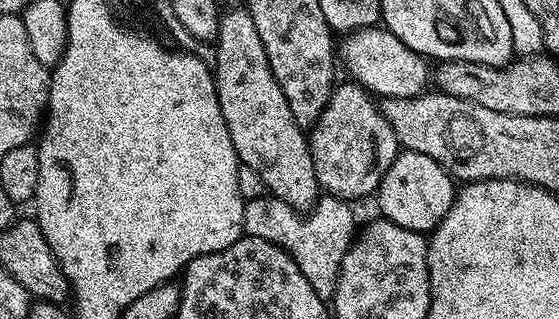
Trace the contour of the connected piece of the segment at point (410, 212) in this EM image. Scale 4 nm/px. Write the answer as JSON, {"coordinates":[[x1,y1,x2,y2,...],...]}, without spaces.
{"coordinates":[[401,150,398,151,395,162,391,162,387,174,383,174,381,185,375,193,375,201,381,207,380,215,395,222,395,226,429,234,439,226,439,222,443,222,447,210,451,210,454,195,453,177,447,170,443,170,443,166,439,166,439,162,435,162,435,158]]}

